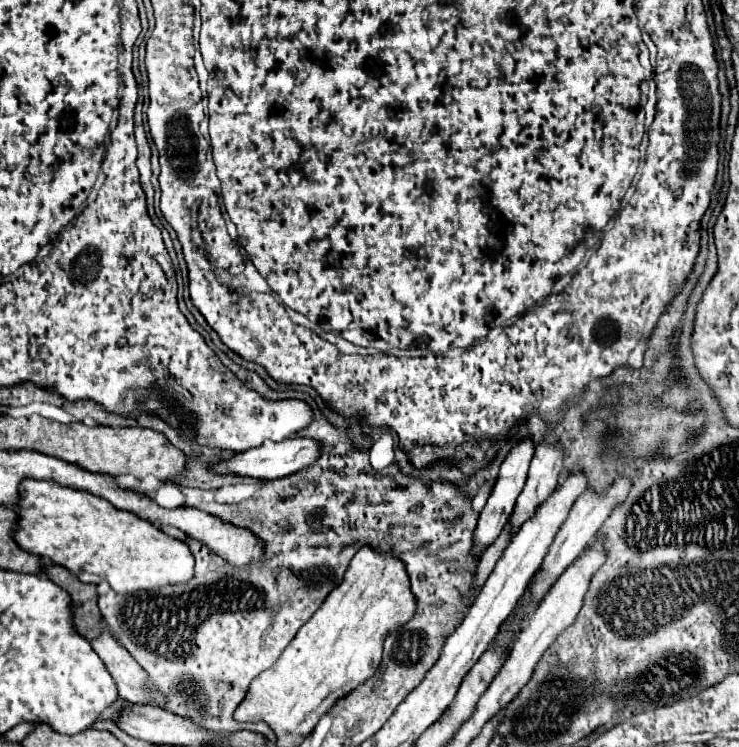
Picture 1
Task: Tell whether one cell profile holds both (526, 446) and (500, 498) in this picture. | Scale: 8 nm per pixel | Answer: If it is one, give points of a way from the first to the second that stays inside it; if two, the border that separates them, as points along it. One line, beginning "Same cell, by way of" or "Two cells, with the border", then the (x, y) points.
Same cell, by way of (514, 488)

